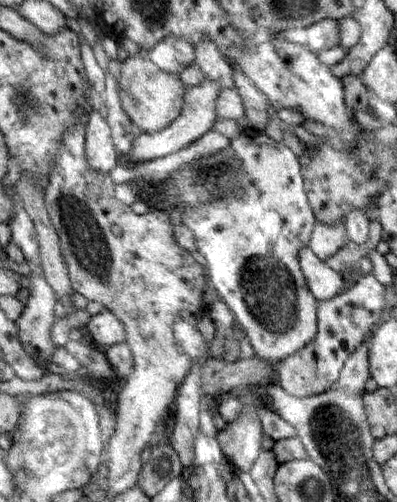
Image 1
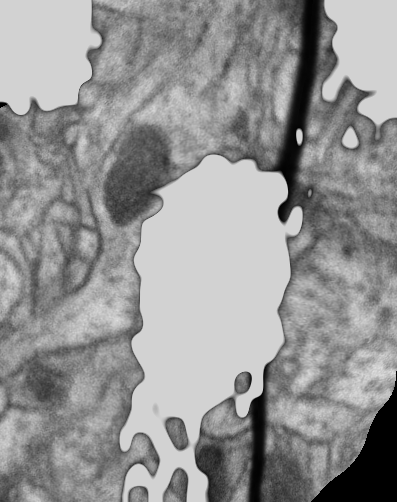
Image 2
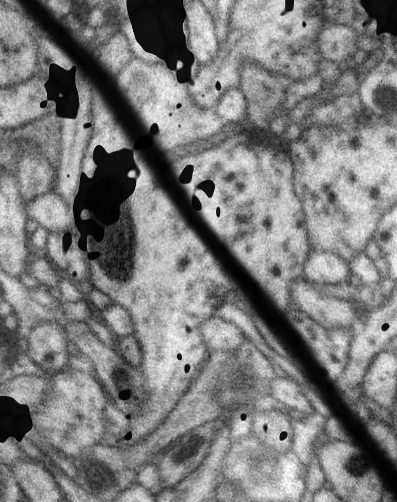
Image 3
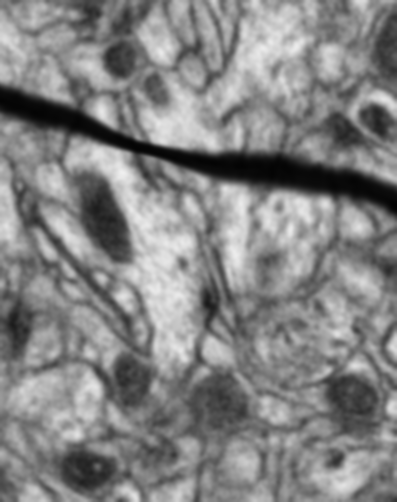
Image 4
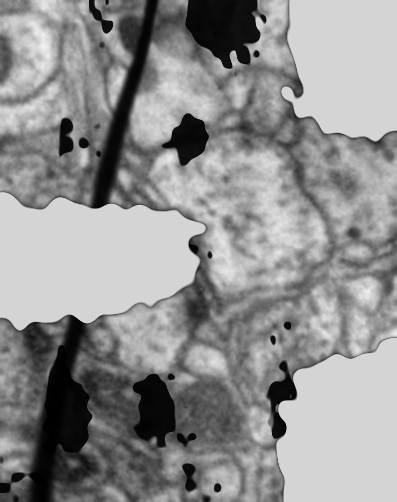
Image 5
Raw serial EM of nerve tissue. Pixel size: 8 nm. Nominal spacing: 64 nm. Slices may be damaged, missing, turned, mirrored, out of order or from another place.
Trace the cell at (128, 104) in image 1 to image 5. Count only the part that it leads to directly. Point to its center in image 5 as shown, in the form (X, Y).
(165, 94)

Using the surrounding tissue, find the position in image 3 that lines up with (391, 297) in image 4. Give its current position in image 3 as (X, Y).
(373, 330)

